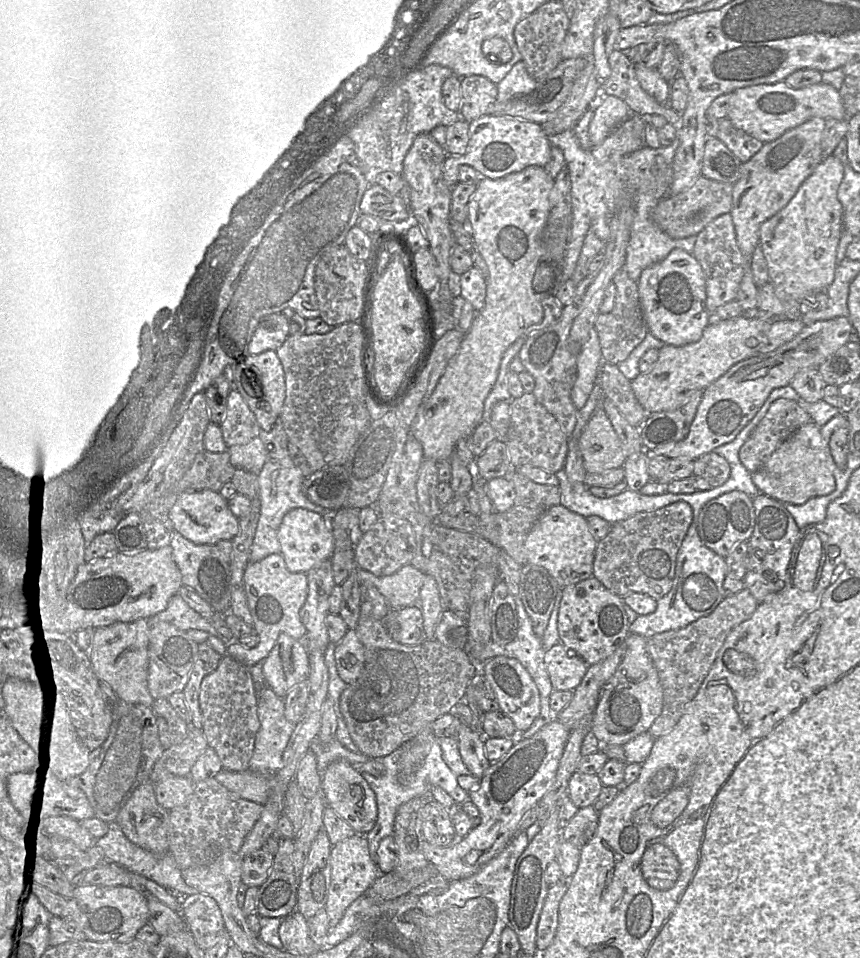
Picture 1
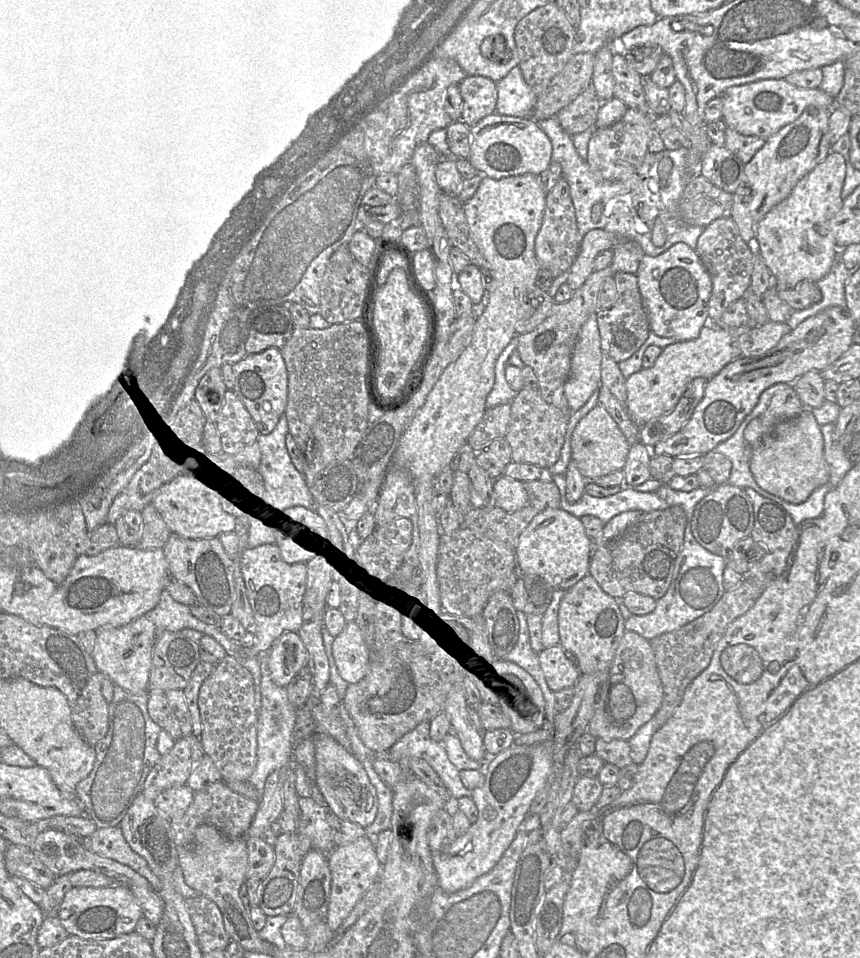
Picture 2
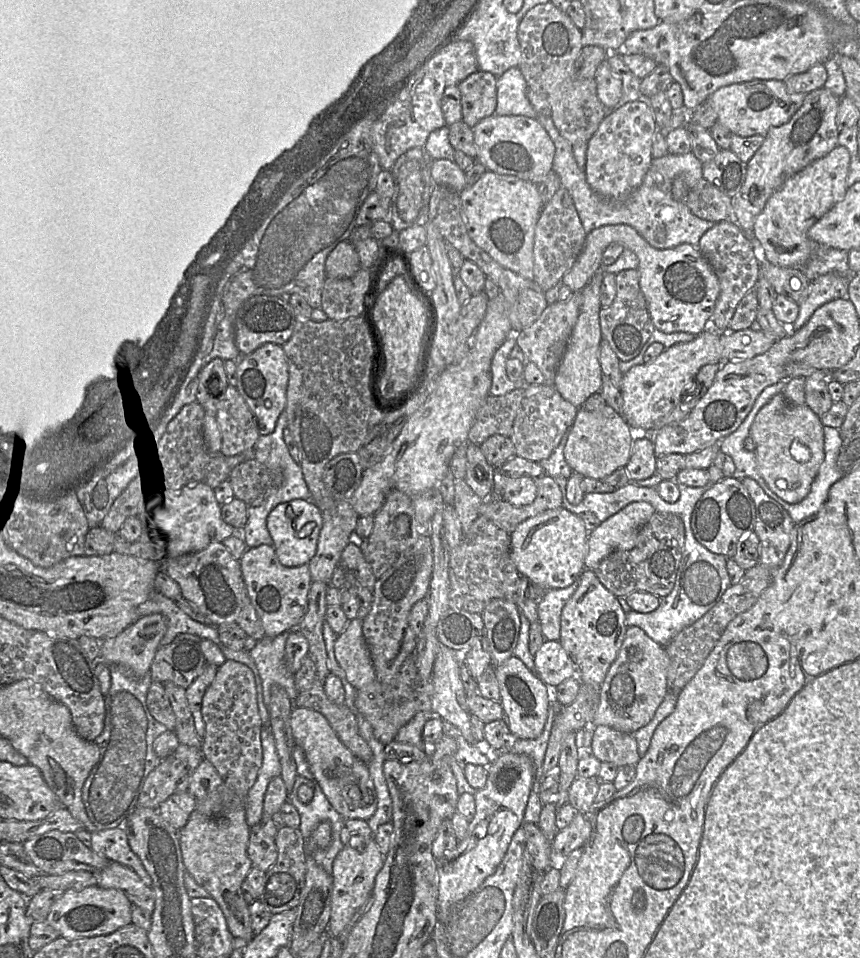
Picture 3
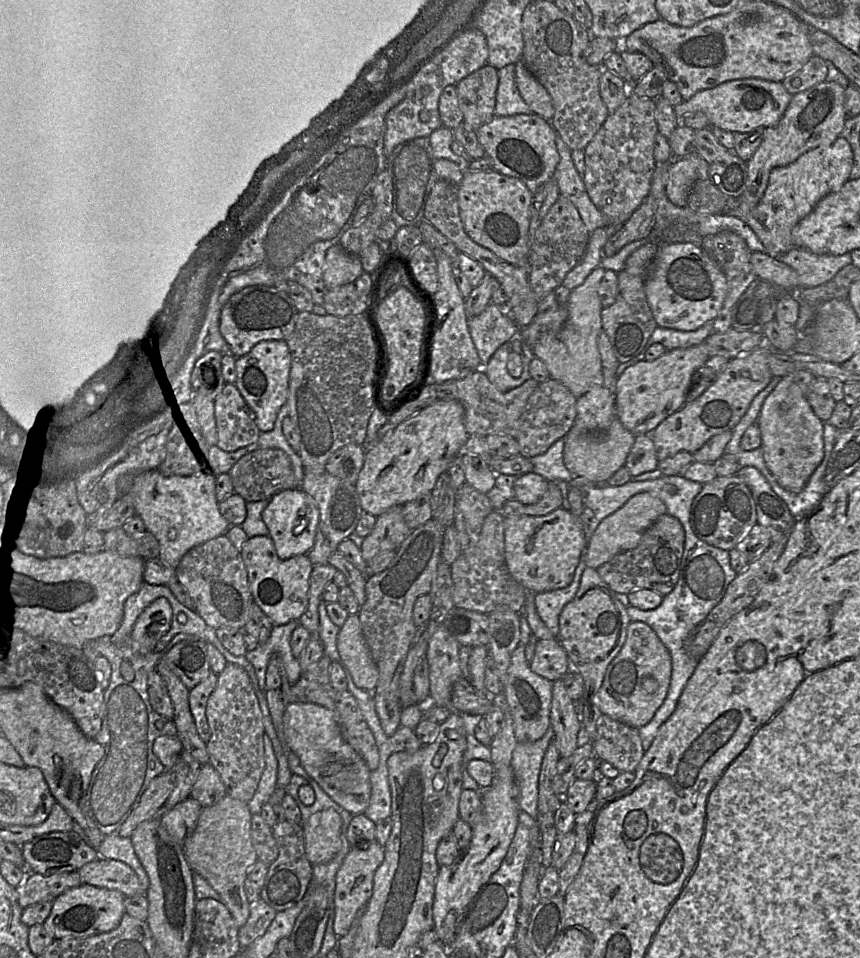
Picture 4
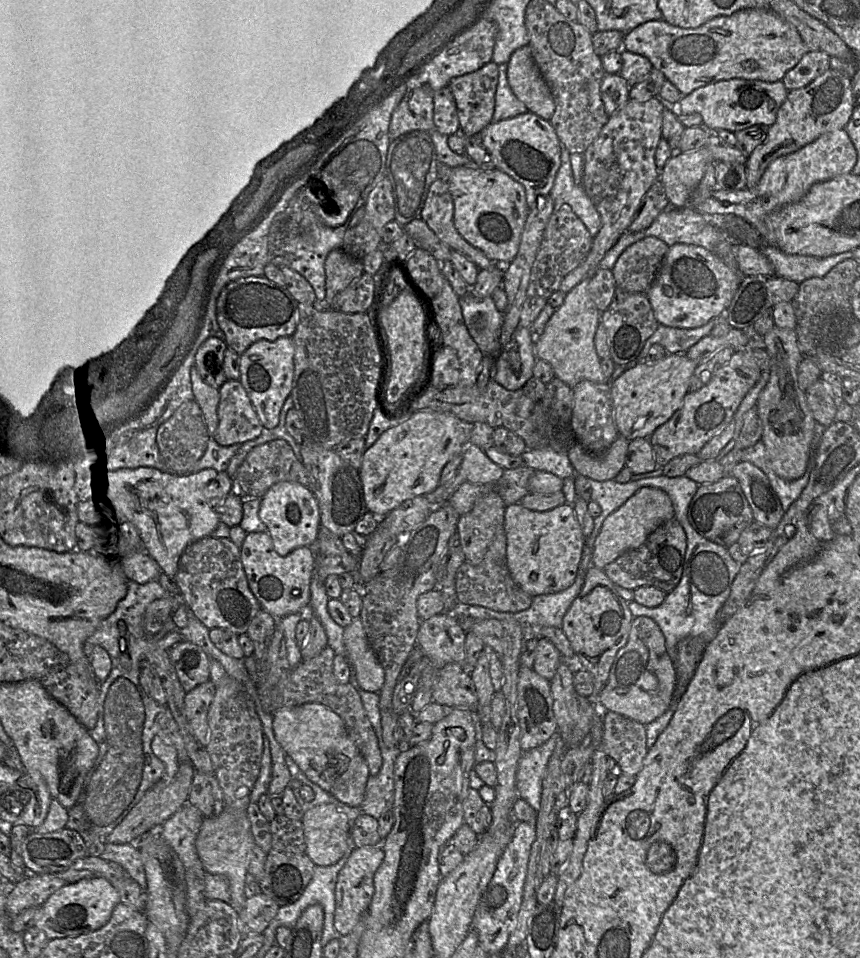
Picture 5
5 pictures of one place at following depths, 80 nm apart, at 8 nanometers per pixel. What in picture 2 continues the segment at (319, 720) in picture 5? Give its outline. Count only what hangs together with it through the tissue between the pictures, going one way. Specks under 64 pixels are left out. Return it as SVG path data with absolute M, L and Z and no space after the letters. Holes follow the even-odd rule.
M315 732L312 739L316 760L315 784L323 794L330 811L340 819L368 827L377 815L378 797L364 767L350 751L328 734Z

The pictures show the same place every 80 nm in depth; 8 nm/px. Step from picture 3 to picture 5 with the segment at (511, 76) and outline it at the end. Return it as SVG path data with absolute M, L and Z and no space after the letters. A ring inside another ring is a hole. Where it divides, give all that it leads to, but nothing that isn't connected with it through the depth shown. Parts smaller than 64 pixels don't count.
M508 64L499 66L499 81L495 95L493 122L513 118L528 112L528 108L513 93L507 77Z

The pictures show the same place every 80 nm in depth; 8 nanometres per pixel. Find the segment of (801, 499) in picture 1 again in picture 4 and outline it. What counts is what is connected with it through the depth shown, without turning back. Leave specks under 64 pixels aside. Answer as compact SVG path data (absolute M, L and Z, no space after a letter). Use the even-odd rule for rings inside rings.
M788 374L781 377L776 387L765 398L757 419L757 425L761 433L761 448L767 468L782 488L792 493L799 493L823 459L824 422L813 412L804 392L795 383L793 375Z

